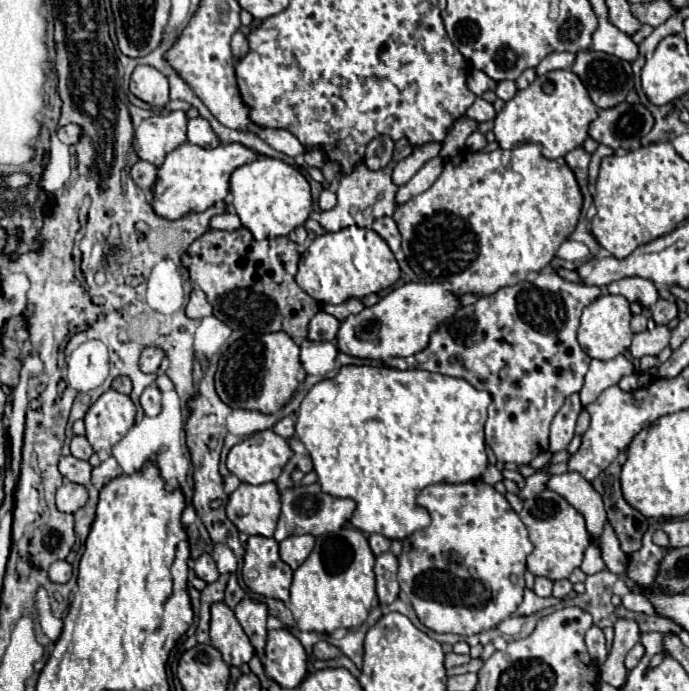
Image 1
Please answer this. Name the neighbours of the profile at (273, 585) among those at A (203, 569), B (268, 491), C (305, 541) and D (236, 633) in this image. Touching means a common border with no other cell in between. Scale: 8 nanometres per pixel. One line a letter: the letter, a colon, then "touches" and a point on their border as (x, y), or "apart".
A: apart
B: touches (261, 535)
C: touches (283, 560)
D: apart

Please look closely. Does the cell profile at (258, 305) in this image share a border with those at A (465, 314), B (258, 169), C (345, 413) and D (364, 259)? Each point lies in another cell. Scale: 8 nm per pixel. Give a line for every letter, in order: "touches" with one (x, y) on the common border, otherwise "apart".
A: apart
B: touches (262, 239)
C: apart
D: touches (298, 284)

